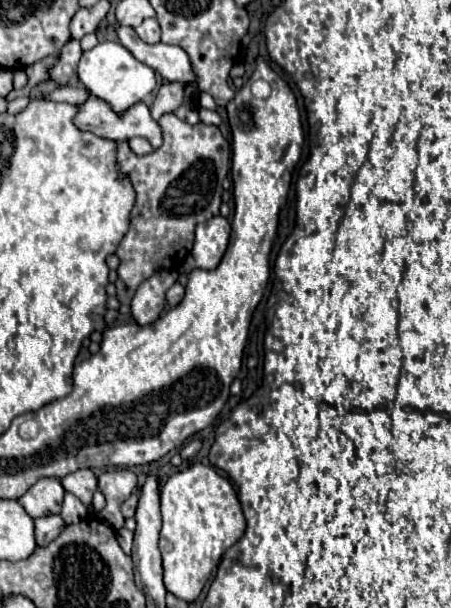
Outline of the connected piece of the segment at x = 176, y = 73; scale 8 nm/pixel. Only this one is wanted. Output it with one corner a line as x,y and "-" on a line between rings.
119,25
115,29
119,43
141,63
153,67
159,71
167,81
179,81
183,85
189,85
195,81
195,75
191,71
191,61
187,53
181,47
175,45
165,45
165,43
155,43
149,45
139,39
133,27
123,27

